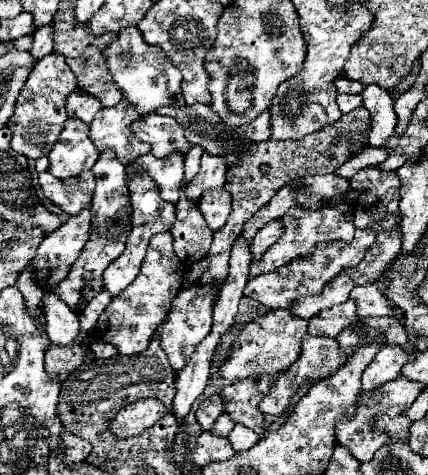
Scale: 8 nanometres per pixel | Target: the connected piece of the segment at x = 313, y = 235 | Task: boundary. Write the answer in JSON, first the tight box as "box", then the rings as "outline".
{"box":[251,202,355,278],"outline":[[[343,202],[339,206],[331,206],[329,210],[299,210],[299,208],[289,208],[287,214],[283,216],[283,222],[285,222],[285,230],[283,230],[283,236],[279,238],[279,242],[275,242],[265,254],[261,260],[253,262],[251,264],[251,278],[255,276],[261,276],[261,274],[267,274],[267,272],[273,272],[293,260],[299,260],[299,258],[305,258],[305,256],[311,256],[315,246],[317,244],[329,244],[330,241],[342,240],[346,243],[353,240],[355,236],[355,226],[353,226],[353,210],[351,210],[351,204]]]}

